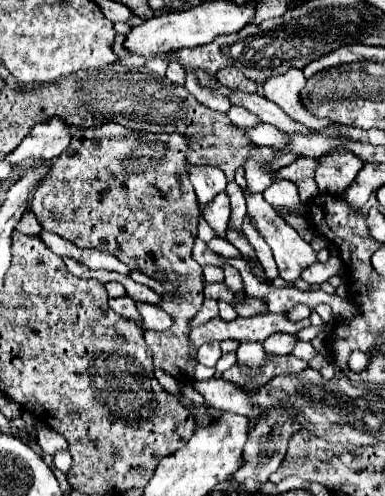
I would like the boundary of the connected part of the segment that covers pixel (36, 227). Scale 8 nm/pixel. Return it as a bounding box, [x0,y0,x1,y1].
[16,209,42,235]

